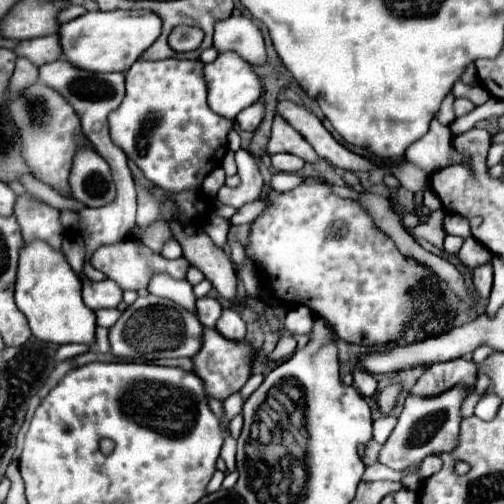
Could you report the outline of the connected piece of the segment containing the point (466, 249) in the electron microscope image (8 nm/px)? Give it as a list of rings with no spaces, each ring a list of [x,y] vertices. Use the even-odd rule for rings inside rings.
[[[467,238],[458,252],[458,257],[464,266],[475,268],[475,266],[481,266],[483,262],[489,262],[491,252],[483,244],[475,242],[475,238]]]

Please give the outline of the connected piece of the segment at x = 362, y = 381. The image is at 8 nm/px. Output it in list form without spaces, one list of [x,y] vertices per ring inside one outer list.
[[[355,366],[351,374],[353,374],[353,384],[360,394],[373,396],[377,392],[377,380],[367,370],[363,370],[361,366]]]

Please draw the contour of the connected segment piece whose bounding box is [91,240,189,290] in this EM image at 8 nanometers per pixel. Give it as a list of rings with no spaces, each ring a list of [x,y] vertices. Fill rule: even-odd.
[[[121,240],[115,246],[103,246],[103,248],[99,248],[93,254],[91,264],[93,264],[93,268],[101,270],[107,278],[115,280],[121,286],[121,290],[141,290],[141,288],[145,288],[147,282],[149,282],[149,278],[151,278],[151,274],[155,274],[159,270],[165,270],[167,274],[171,274],[175,278],[185,278],[185,272],[189,268],[189,264],[187,264],[185,258],[165,260],[161,254],[153,254],[147,246],[137,248],[131,240]]]

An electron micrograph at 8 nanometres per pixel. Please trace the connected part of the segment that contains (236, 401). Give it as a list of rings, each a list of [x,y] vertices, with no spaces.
[[[237,392],[237,394],[233,394],[231,398],[227,398],[225,402],[223,402],[223,408],[225,408],[225,418],[223,418],[223,428],[229,424],[229,420],[235,416],[235,414],[239,414],[241,410],[243,410],[243,404],[245,404],[245,398]]]

